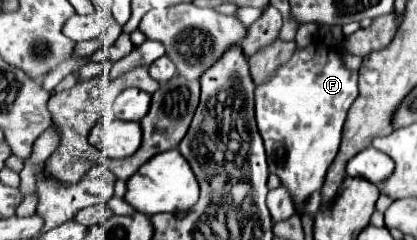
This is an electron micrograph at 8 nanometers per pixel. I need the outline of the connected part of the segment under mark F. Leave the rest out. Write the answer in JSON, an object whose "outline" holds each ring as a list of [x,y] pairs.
{"outline":[[[313,42],[297,50],[267,84],[255,90],[257,128],[265,142],[269,172],[277,174],[281,184],[291,190],[299,216],[305,212],[309,196],[323,186],[327,168],[337,156],[347,112],[359,94],[357,76],[345,68],[335,50],[317,48]]]}

